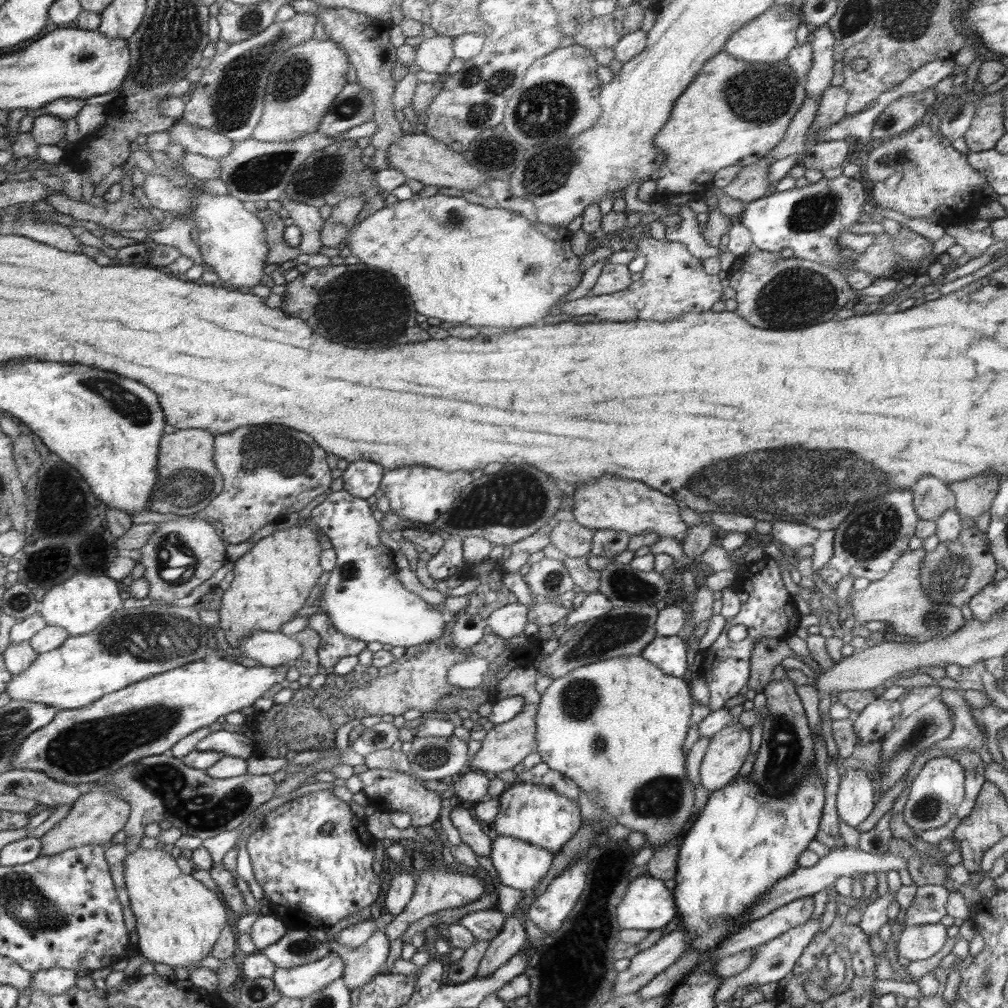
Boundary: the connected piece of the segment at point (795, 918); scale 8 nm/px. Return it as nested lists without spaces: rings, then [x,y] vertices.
[[[812,898],[794,900],[774,912],[744,923],[736,933],[724,940],[720,949],[714,949],[714,958],[724,958],[770,942],[791,928],[806,924],[812,918],[815,904]]]

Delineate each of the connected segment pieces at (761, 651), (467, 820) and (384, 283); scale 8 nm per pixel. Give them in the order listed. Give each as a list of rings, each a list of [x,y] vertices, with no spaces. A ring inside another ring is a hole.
[[[763,637],[756,642],[752,650],[751,683],[748,689],[762,693],[766,686],[773,682],[773,672],[776,666],[781,666],[784,659],[797,657],[784,640],[778,638]]]
[[[457,805],[450,812],[450,820],[457,828],[462,842],[468,844],[480,856],[490,856],[492,840],[484,833],[481,821],[476,820],[470,810]]]
[[[362,263],[310,268],[286,284],[284,301],[279,308],[316,326],[316,334],[352,348],[384,348],[430,340],[428,332],[416,322],[414,304],[404,287],[384,270]]]

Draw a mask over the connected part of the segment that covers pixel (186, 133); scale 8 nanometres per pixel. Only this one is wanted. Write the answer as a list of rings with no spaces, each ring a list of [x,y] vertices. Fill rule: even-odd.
[[[182,117],[174,119],[176,124],[167,130],[171,142],[185,149],[189,154],[200,154],[212,159],[220,159],[233,150],[235,142],[210,129],[188,123]]]

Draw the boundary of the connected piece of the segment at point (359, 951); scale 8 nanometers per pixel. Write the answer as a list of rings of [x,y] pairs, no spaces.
[[[384,928],[376,929],[372,936],[358,948],[346,948],[336,940],[330,942],[331,952],[340,954],[344,959],[344,974],[342,979],[346,981],[348,989],[362,987],[369,983],[382,972],[388,954],[393,945],[386,935]]]

